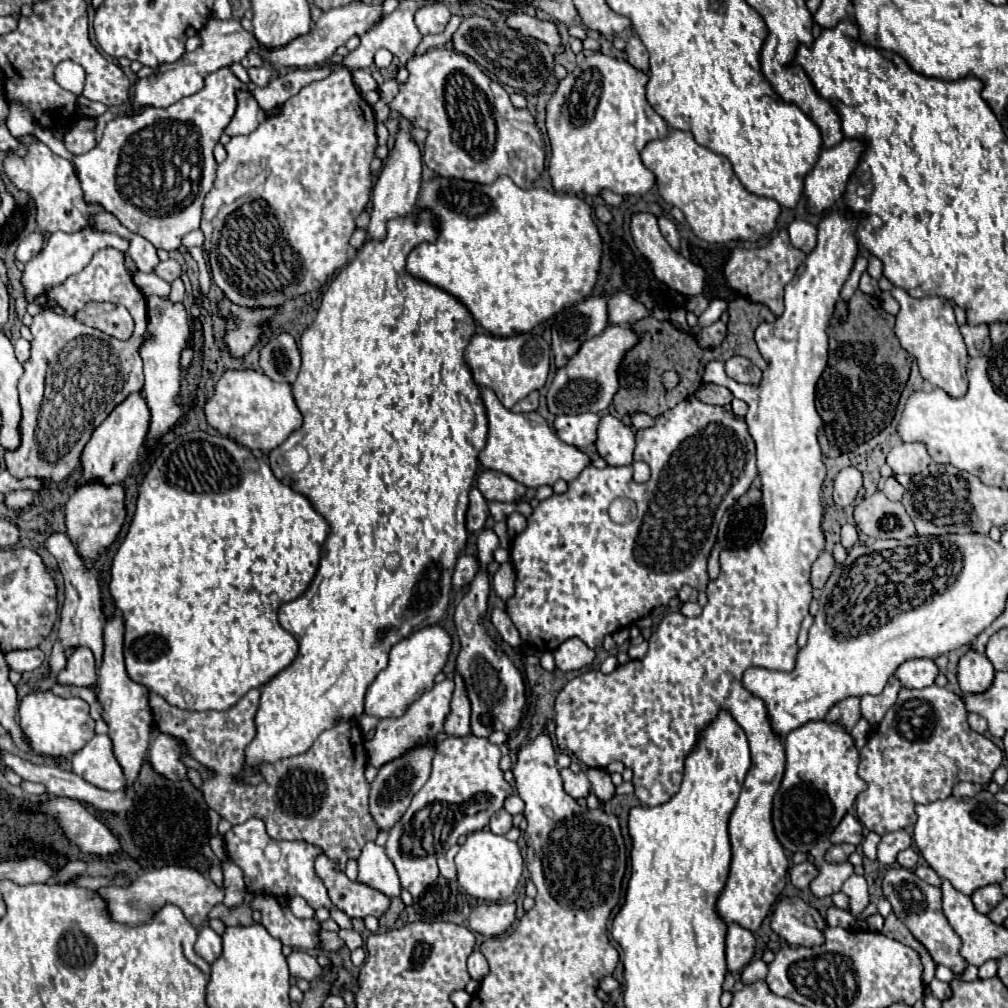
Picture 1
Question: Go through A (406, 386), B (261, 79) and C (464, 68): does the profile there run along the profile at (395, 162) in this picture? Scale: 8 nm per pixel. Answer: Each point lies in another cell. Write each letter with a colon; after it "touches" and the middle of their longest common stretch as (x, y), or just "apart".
A: touches (389, 220)
B: apart
C: touches (407, 118)

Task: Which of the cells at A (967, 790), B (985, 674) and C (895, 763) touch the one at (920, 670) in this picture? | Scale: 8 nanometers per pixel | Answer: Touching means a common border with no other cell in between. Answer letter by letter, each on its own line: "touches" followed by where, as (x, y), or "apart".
A: apart
B: apart
C: touches (917, 688)

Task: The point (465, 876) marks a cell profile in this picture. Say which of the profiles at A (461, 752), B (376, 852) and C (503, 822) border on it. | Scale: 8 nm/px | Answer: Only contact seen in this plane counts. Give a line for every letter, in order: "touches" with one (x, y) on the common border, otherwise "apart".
A: touches (476, 830)
B: apart
C: touches (495, 832)

